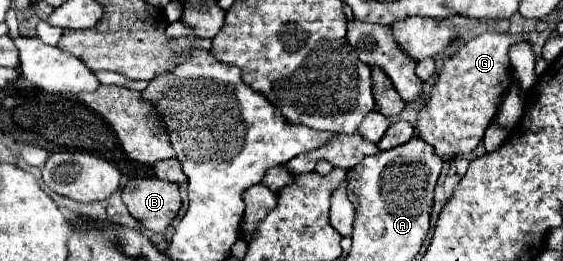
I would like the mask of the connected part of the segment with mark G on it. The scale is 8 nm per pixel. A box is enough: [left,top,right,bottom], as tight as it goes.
[417,32,527,158]

